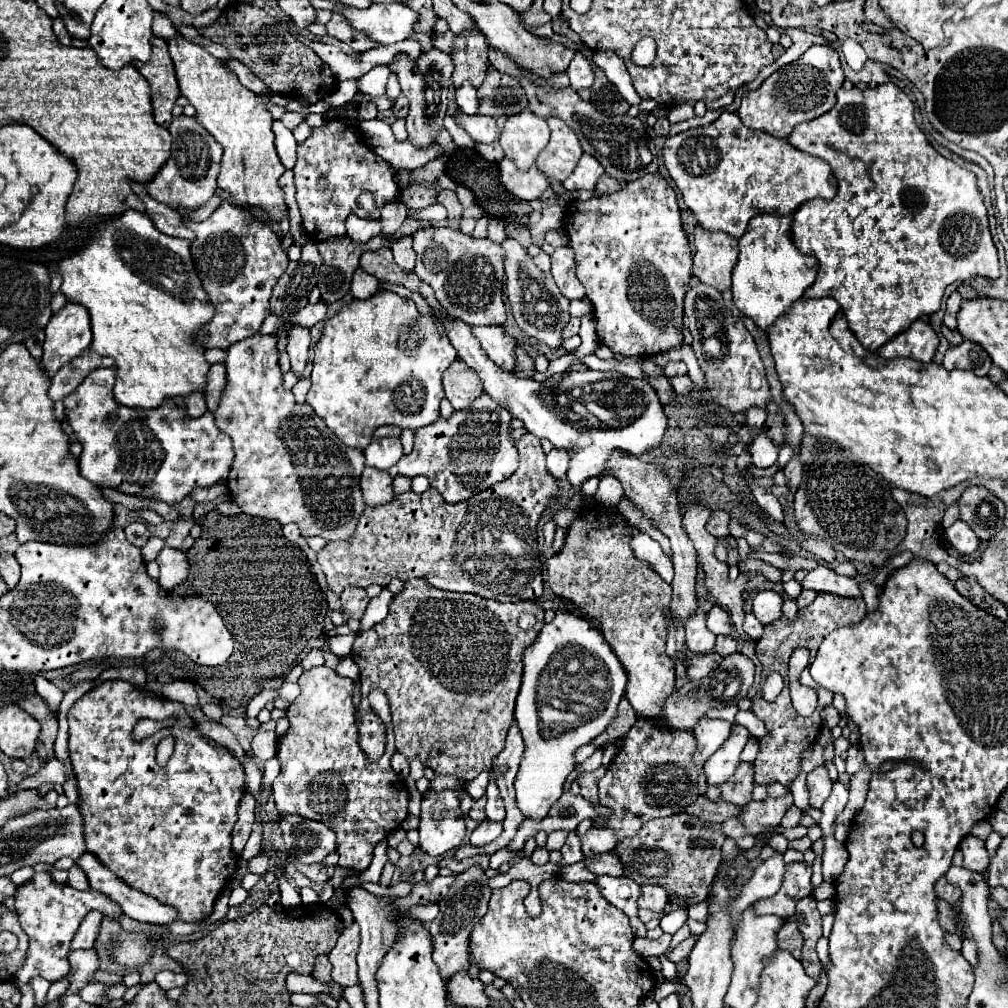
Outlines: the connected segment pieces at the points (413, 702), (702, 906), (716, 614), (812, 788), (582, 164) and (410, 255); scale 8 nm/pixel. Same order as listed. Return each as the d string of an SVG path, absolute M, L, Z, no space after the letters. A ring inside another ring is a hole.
M409 579L405 583L405 589L403 593L395 595L391 607L389 607L389 615L385 621L373 625L371 629L367 631L361 631L357 633L355 637L355 643L353 643L353 661L359 663L359 681L361 681L361 689L363 689L363 701L361 701L361 709L359 709L359 743L365 751L365 755L371 759L371 761L379 761L381 755L385 753L385 727L381 723L381 719L373 713L373 709L369 709L369 703L367 703L367 691L371 689L383 689L389 697L389 703L391 703L391 715L393 715L393 725L395 725L395 743L397 743L397 751L403 753L407 759L413 759L413 757L423 757L423 767L431 767L435 773L441 773L441 775L457 775L465 781L471 781L475 779L481 771L489 771L491 769L491 761L493 757L501 751L503 743L505 743L505 735L513 723L513 709L515 709L515 699L517 699L517 693L519 693L519 687L521 687L521 673L523 673L523 651L527 645L533 643L533 639L539 635L541 627L543 627L543 609L535 603L535 601L517 601L517 603L499 603L499 601L493 601L493 599L485 599L485 597L479 597L479 595L471 595L471 593L453 593L453 591L443 591L443 589L437 589L433 585L429 585L425 579ZM523 611L531 611L537 615L537 625L529 631L523 631L519 629L517 625L517 619Z
M705 899L698 904L687 907L689 918L699 922L705 922L708 917L708 905L709 900Z
M713 605L713 609L707 613L707 627L709 627L709 631L713 631L715 635L729 635L729 633L731 633L729 613L727 613L723 607Z
M821 765L817 769L813 769L809 775L807 775L807 787L809 787L809 805L815 807L815 809L821 809L823 801L829 797L831 793L831 779L827 775L827 769Z
M583 153L575 171L563 181L563 187L569 191L573 191L573 189L595 189L595 183L601 175L603 175L603 165L595 157Z
M403 235L391 247L391 251L395 255L395 263L401 269L405 269L405 271L413 271L413 267L415 267L415 257L417 255L415 255L415 251L413 251L411 245L413 245L413 237L411 235Z

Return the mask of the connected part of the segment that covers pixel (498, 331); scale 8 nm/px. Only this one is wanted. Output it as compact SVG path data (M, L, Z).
M471 327L473 335L479 339L481 349L487 353L487 357L501 367L507 373L513 373L515 367L515 347L517 341L505 333L503 327Z

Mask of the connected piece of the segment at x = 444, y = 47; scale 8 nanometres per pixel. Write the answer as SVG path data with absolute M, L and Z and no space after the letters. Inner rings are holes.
M445 31L445 33L433 33L431 35L433 39L433 45L445 53L451 51L451 45L453 45L453 39L455 39L455 33L453 31Z

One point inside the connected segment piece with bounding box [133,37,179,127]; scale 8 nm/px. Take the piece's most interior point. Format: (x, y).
(159, 71)

